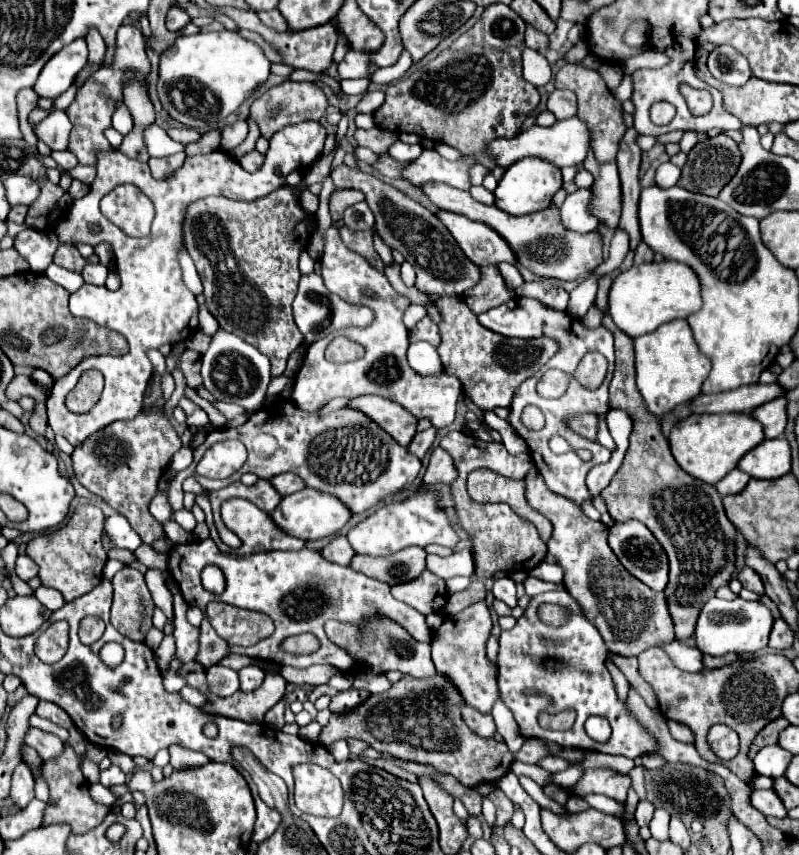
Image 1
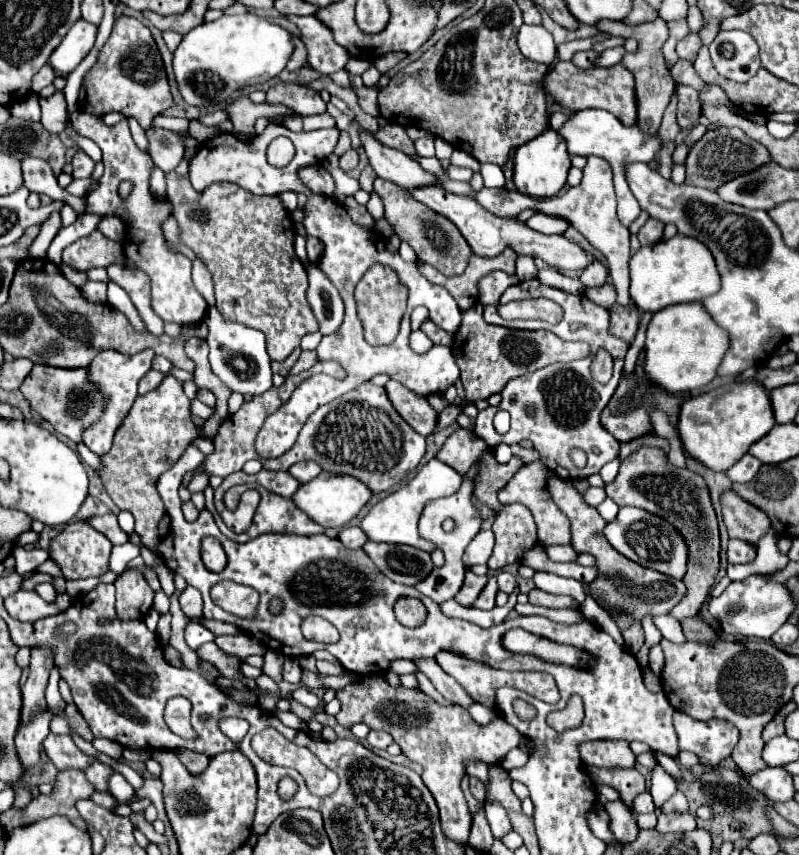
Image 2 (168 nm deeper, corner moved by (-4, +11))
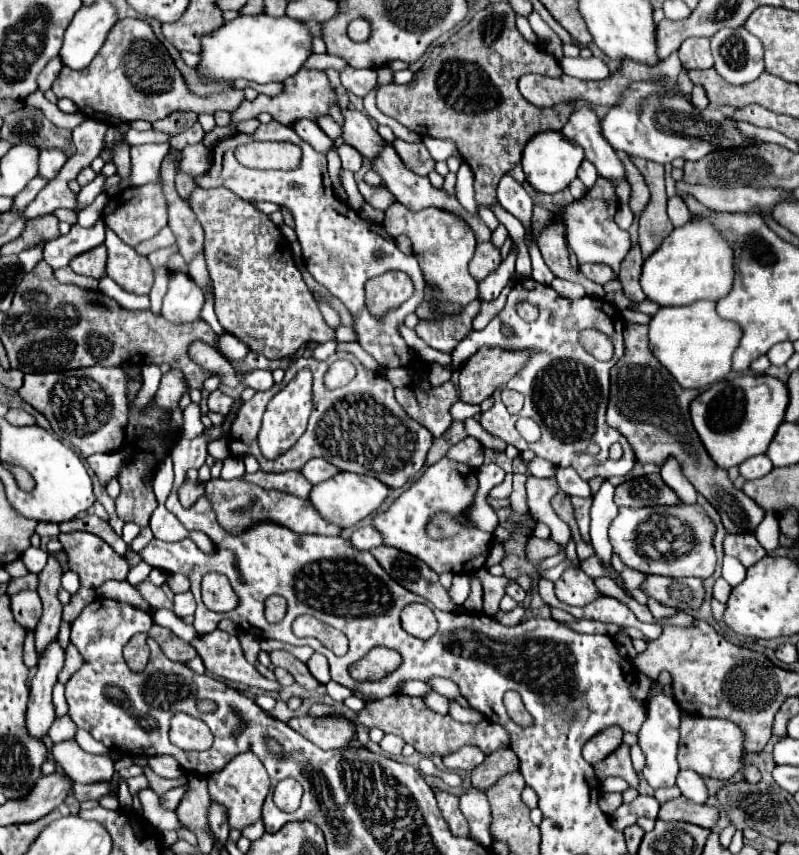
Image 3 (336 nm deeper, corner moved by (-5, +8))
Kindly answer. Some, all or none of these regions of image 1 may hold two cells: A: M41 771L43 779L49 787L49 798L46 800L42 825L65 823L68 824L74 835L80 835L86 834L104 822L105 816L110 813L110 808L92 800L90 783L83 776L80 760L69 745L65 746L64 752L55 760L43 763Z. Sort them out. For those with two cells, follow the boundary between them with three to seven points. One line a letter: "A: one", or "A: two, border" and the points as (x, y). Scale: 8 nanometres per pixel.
A: one

